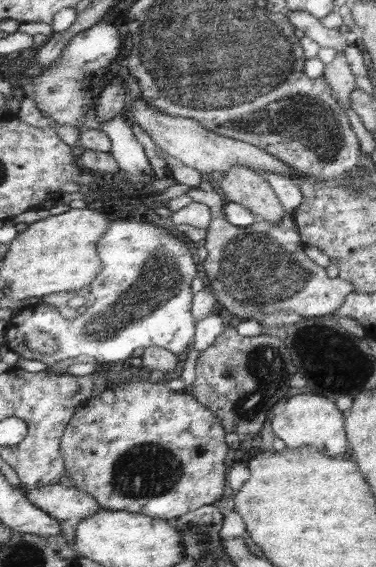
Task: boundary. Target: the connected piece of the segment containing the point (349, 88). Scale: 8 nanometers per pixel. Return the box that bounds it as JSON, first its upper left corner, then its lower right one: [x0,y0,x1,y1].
[322,53,358,108]

